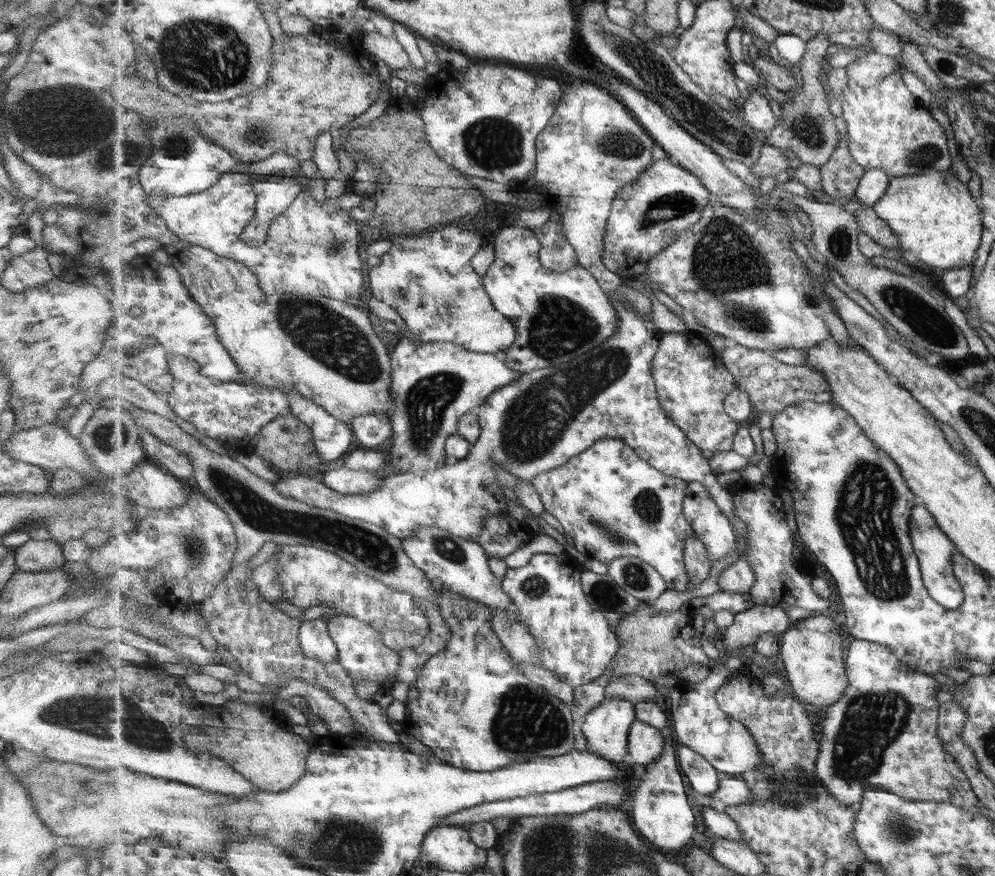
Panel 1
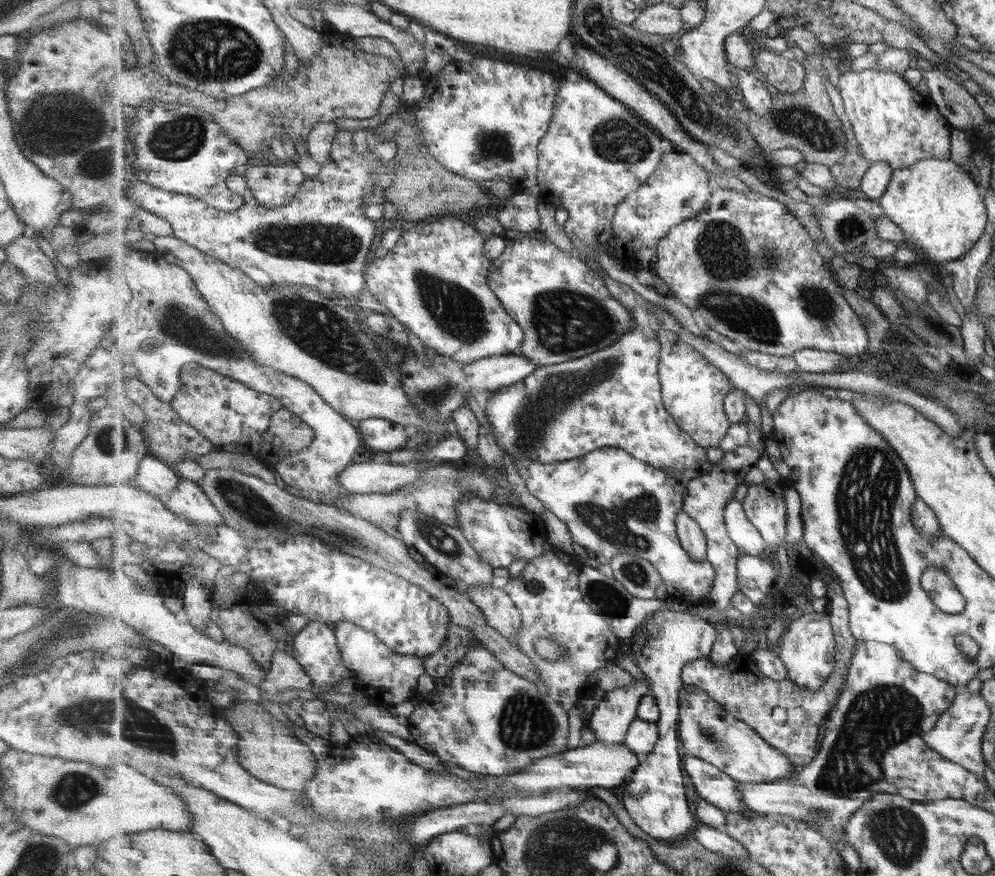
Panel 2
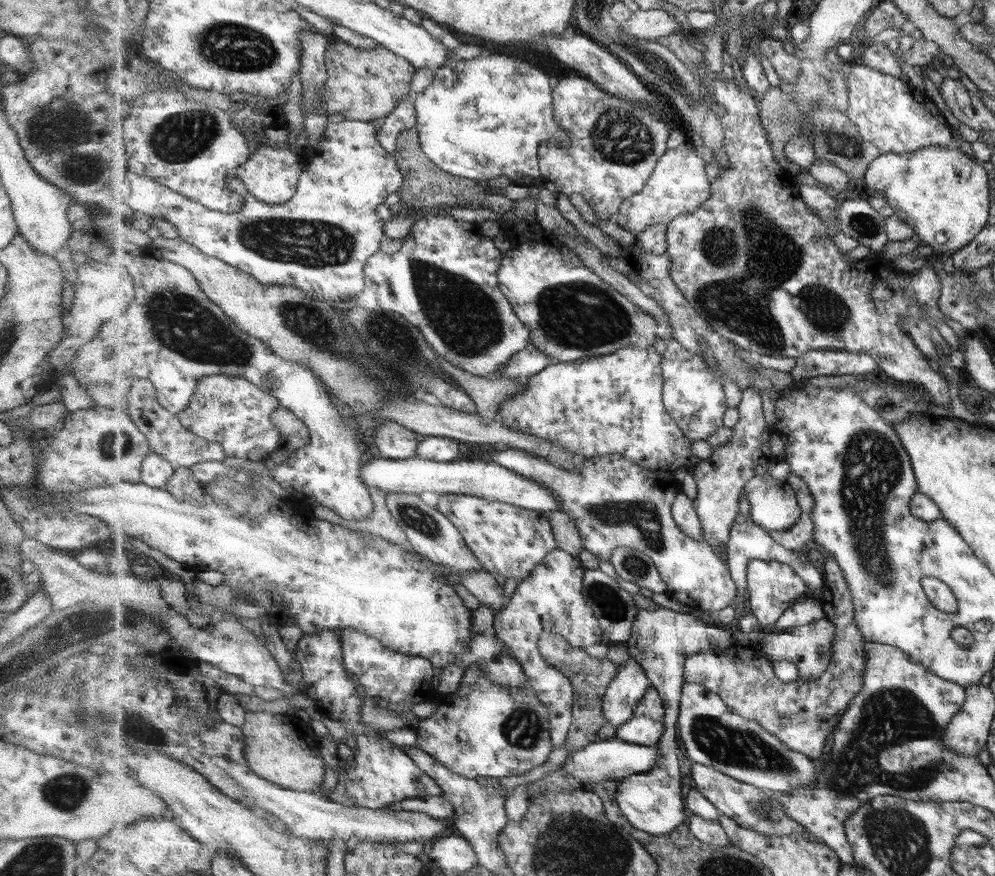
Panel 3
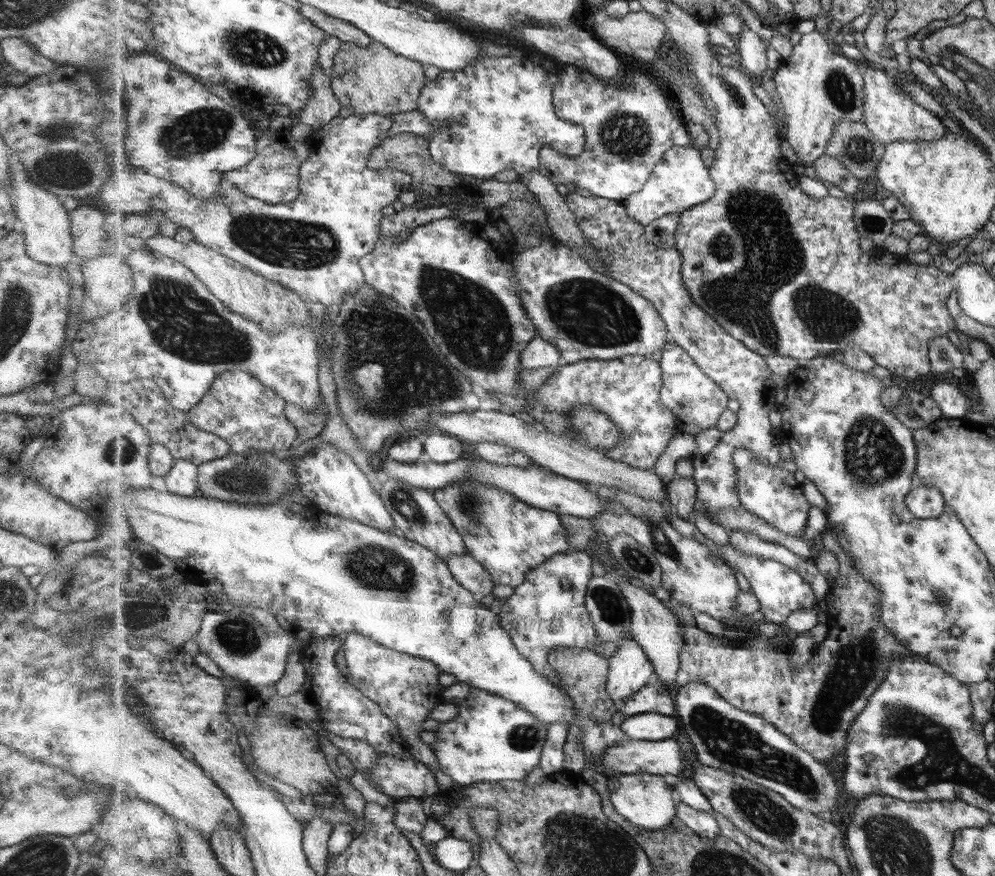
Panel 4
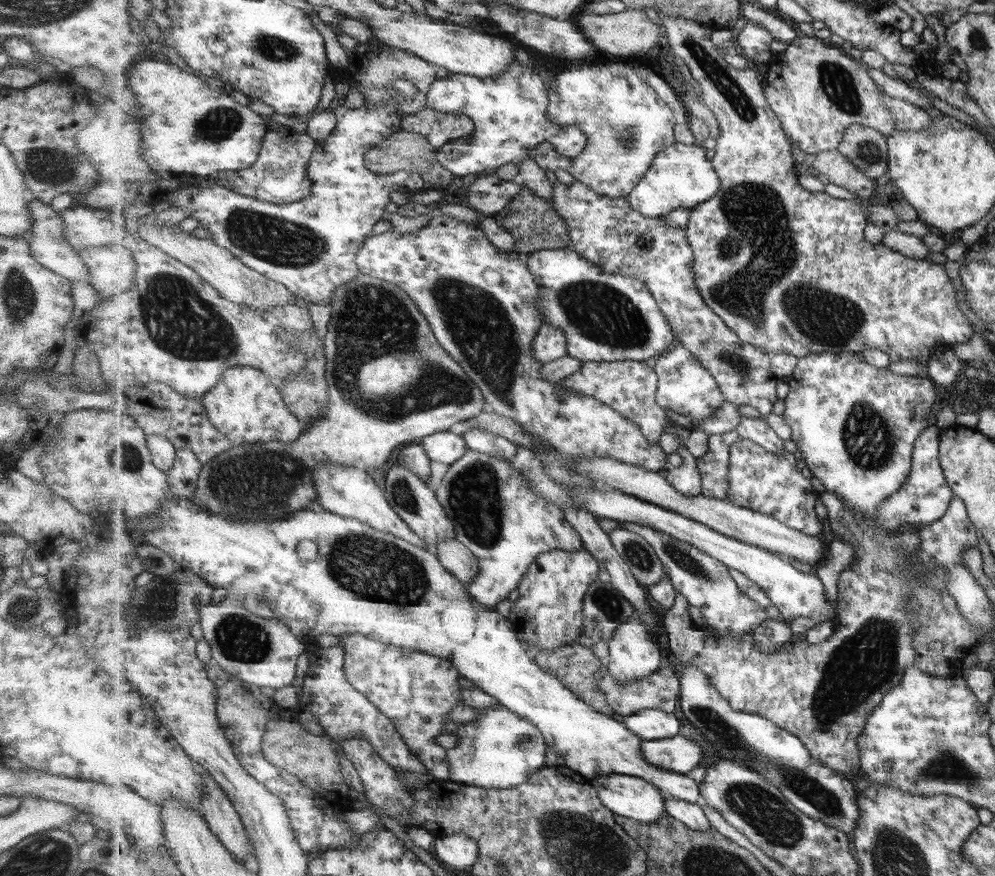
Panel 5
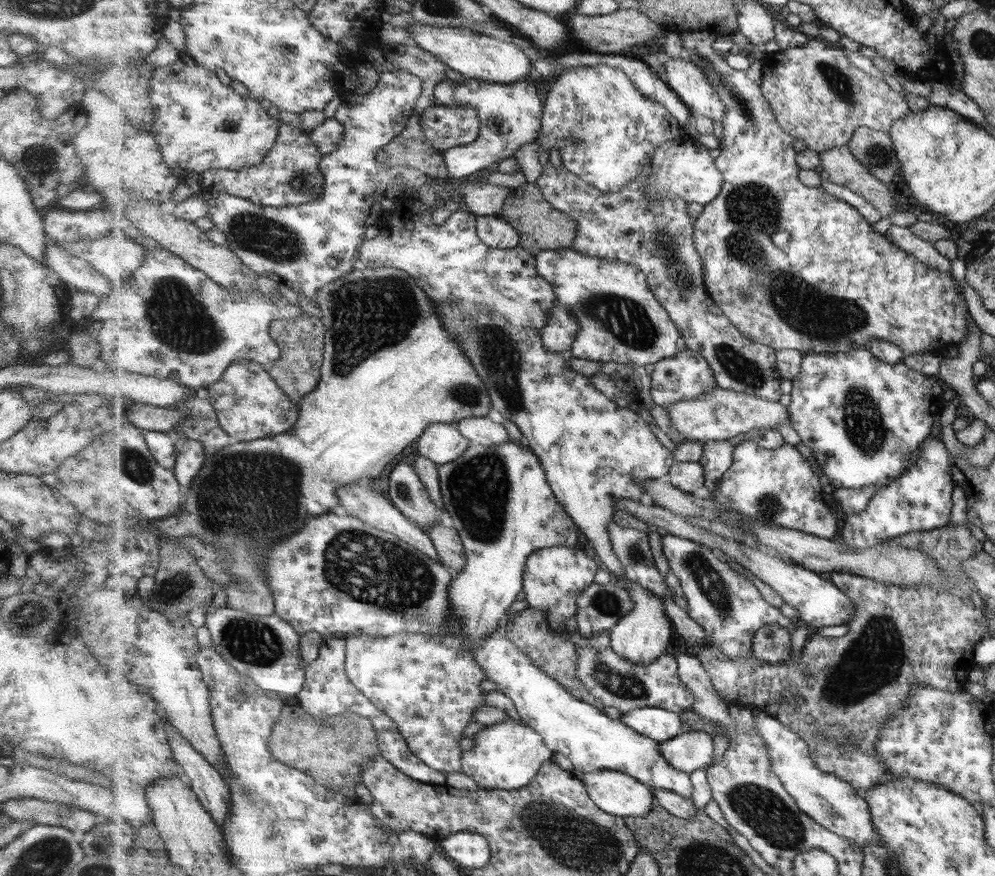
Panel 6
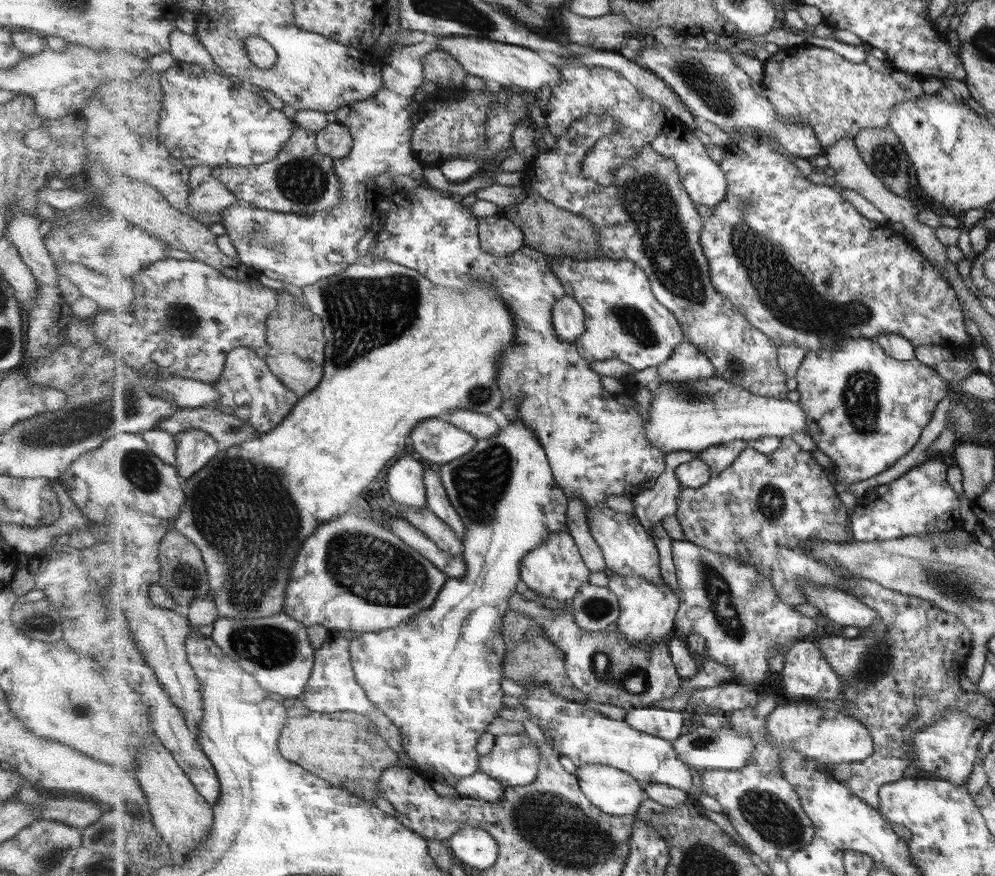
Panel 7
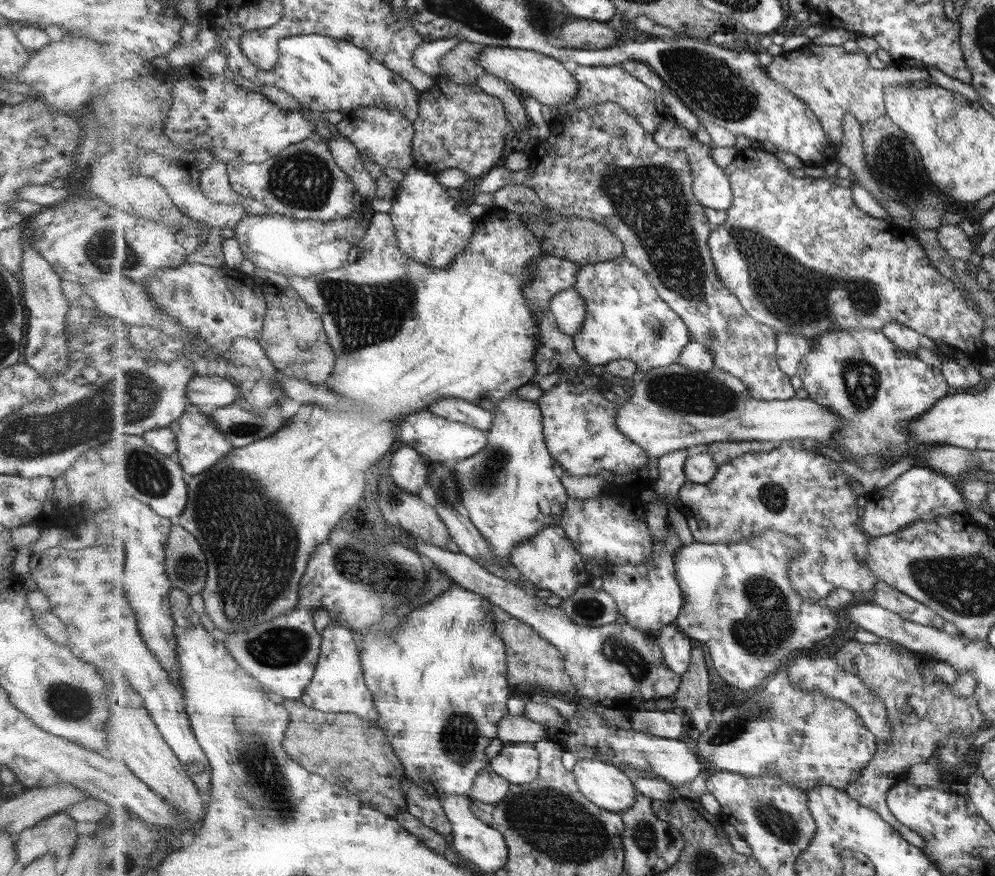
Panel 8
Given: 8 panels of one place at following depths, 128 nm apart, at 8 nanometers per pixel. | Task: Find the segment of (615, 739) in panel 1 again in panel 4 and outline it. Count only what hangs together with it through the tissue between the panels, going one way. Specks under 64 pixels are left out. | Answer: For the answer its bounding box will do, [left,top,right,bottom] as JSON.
[606,635,655,708]

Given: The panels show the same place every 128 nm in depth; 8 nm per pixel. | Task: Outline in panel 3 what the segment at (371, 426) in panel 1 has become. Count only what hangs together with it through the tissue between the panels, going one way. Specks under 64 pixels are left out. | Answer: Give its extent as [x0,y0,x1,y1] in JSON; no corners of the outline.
[373,420,419,460]

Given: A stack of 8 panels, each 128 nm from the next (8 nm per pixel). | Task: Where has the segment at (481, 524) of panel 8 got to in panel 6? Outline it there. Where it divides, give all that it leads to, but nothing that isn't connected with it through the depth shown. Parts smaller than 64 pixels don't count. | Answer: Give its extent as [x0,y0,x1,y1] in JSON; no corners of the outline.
[346,440,580,774]

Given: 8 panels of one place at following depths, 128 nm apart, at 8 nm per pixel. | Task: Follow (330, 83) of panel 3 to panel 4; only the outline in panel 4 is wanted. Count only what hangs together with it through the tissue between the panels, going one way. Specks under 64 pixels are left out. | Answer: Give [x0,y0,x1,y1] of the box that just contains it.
[330,41,429,116]

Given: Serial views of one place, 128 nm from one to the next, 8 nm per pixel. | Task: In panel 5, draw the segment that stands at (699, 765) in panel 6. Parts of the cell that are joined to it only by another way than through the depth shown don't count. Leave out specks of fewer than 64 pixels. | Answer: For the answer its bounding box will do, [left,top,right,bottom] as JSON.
[643,735,703,775]

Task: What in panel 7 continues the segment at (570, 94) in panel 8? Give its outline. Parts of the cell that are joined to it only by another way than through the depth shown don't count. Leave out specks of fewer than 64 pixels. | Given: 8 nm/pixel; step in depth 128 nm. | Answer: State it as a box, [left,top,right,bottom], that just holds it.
[438,35,562,94]

